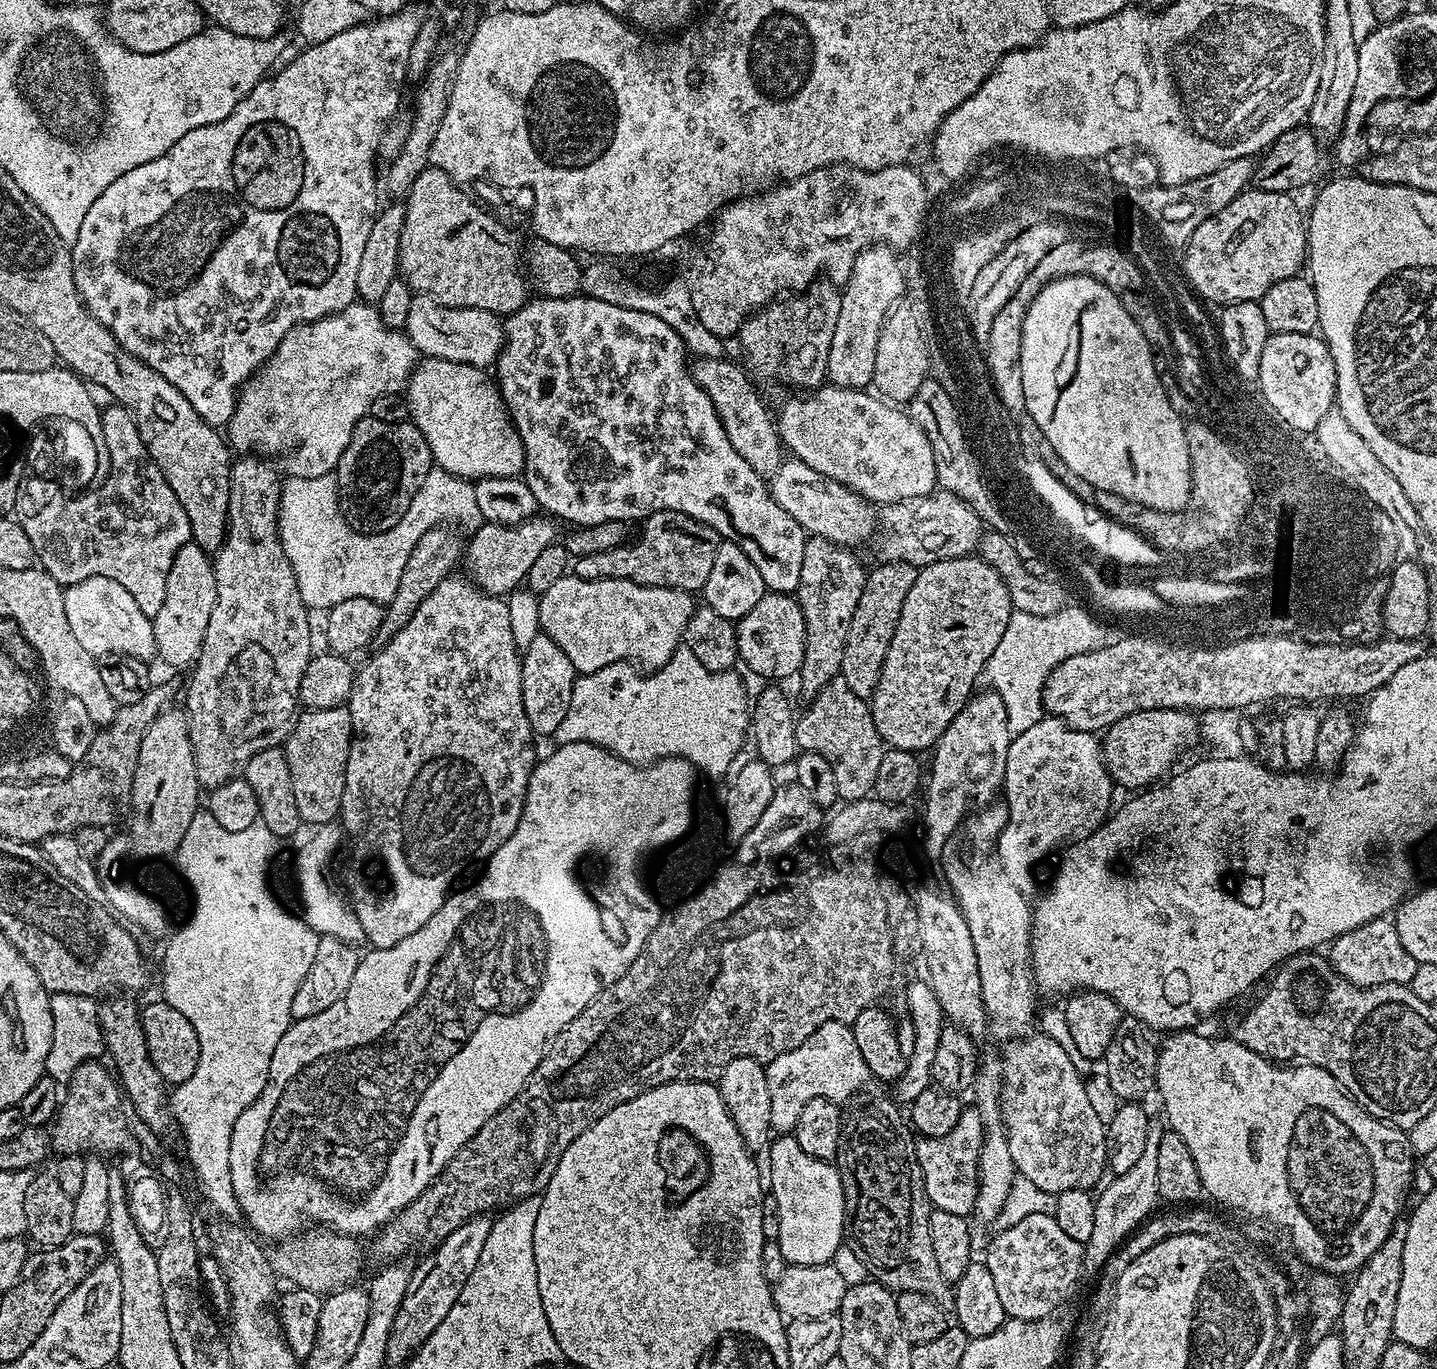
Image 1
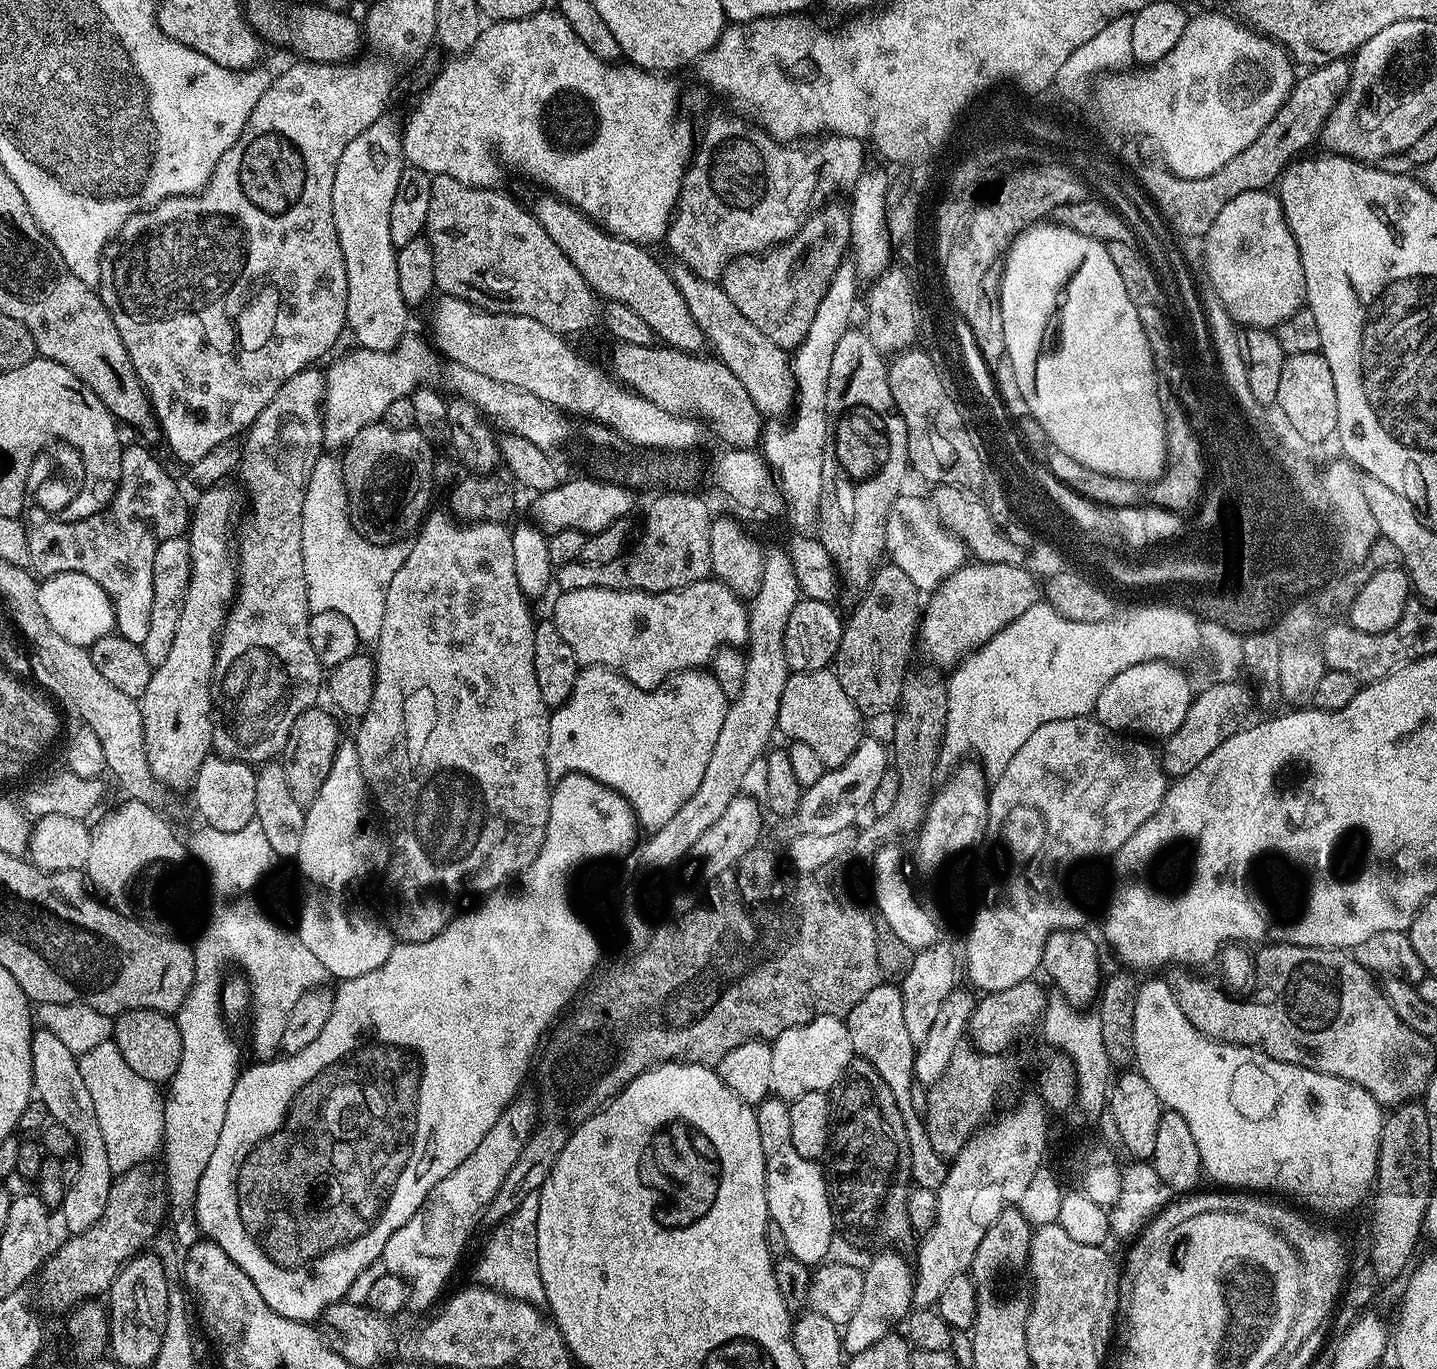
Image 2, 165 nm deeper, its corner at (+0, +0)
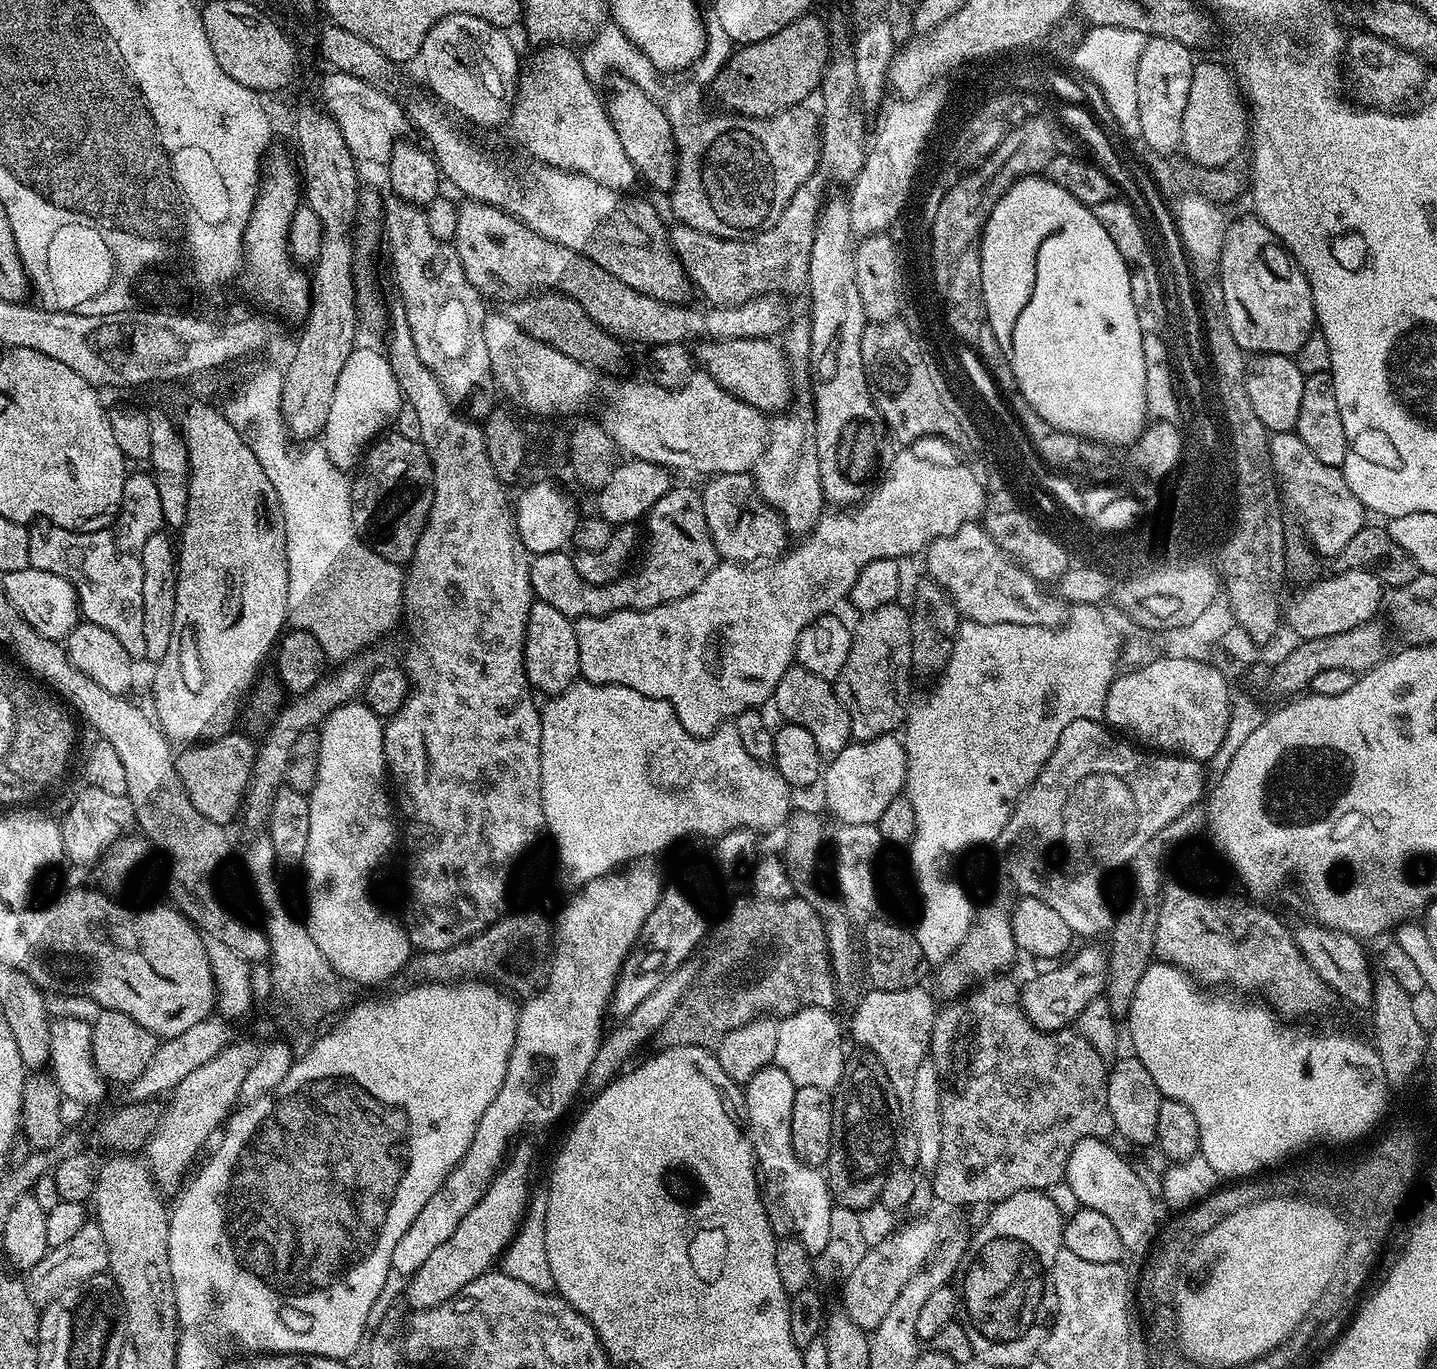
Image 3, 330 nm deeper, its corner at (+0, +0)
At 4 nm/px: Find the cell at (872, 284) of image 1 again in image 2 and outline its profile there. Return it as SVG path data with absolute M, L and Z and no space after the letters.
M865 167L850 189L852 204L848 208L848 217L852 227L852 242L850 245L850 260L854 265L857 277L871 282L890 268L888 259L892 256L890 237L889 191L887 174L883 167Z

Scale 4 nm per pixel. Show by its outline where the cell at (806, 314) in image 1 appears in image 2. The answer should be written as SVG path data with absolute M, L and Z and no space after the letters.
M825 206L813 212L804 227L783 244L731 260L718 283L730 302L734 302L770 342L779 348L794 350L806 336L833 274L845 263L851 242L848 208Z

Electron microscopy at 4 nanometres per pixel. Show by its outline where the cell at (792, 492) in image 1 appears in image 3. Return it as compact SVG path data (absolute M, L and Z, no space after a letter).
M969 522L956 532L940 536L926 549L927 575L936 580L956 603L961 617L974 624L1026 624L1054 628L1066 619L1066 604L1059 595L1047 596L1041 581L1016 563L990 538L979 523Z

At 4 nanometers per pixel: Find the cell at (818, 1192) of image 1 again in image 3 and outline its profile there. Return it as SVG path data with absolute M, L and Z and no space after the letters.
M775 1066L758 1070L758 1074L754 1074L754 1078L743 1085L743 1111L756 1153L764 1209L768 1211L773 1229L785 1237L802 1242L808 1252L821 1254L829 1251L830 1214L834 1197L825 1173L820 1168L803 1164L792 1145L792 1111L796 1089L786 1070Z

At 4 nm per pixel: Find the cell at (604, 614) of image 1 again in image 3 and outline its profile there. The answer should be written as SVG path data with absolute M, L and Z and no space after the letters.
M877 483L872 491L860 501L859 504L849 507L847 510L828 510L821 515L820 521L812 527L811 532L803 537L804 540L796 549L793 547L787 554L767 562L757 563L755 566L745 566L731 562L717 563L710 574L706 574L706 582L698 586L686 598L678 598L669 604L648 608L645 612L635 612L632 608L623 608L621 612L611 612L608 616L582 616L575 621L576 637L578 638L578 662L580 663L580 676L589 680L591 684L617 684L626 686L630 690L638 690L638 694L646 694L650 698L658 698L670 702L676 708L678 722L691 736L701 738L708 736L721 727L723 720L731 721L740 712L748 708L760 708L764 703L771 701L776 694L776 687L789 668L793 667L796 658L796 643L806 626L814 622L819 616L827 616L839 600L849 599L854 582L858 574L870 562L875 560L899 561L900 556L912 556L915 552L923 553L929 544L932 544L940 536L952 532L952 526L916 526L916 522L910 522L912 512L910 510L894 510L894 502L886 500L886 486Z

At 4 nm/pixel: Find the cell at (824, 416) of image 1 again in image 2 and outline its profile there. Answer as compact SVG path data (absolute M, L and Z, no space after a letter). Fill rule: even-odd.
M677 263L671 269L672 281L681 291L690 314L694 314L694 322L702 330L707 347L713 348L715 359L721 360L727 368L746 386L746 394L754 402L754 406L765 417L780 418L794 404L795 384L792 381L790 356L783 348L779 348L750 318L742 315L742 310L730 302L730 298L717 281L702 279L687 268L685 264ZM676 267L676 268L675 268ZM788 408L788 409L787 409Z

